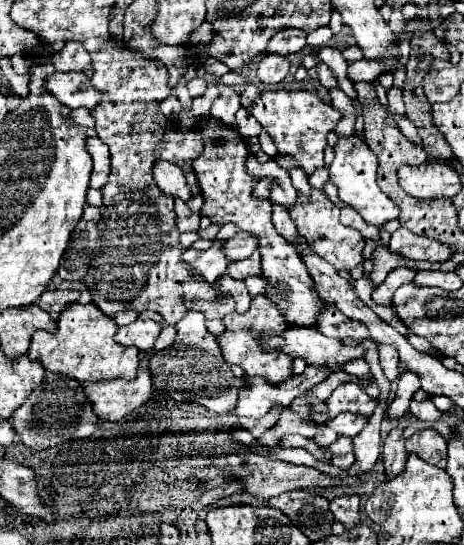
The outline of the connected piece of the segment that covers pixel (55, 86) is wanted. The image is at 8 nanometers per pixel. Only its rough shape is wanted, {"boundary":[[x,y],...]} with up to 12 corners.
{"boundary":[[55,71],[45,87],[69,109],[93,109],[103,91],[77,71]]}

